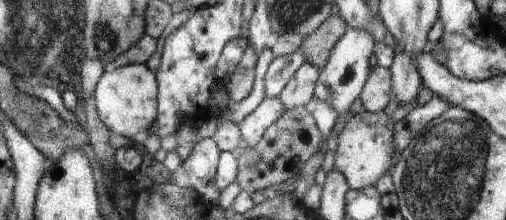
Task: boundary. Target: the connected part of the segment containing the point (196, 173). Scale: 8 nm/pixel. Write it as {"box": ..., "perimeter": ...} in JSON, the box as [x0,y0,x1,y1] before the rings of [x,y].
{"box":[182,137,220,202],"perimeter":[[[209,137],[198,141],[190,156],[183,160],[182,166],[188,174],[191,188],[194,188],[201,200],[219,202],[220,191],[214,186],[214,180],[220,153],[216,141]]]}

